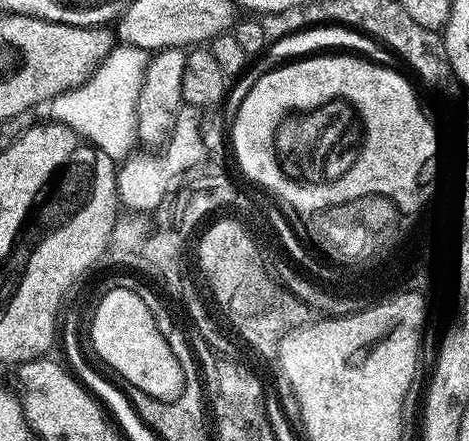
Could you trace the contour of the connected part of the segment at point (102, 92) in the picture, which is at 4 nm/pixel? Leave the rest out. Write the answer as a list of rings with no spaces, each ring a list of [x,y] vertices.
[[[126,42],[111,49],[111,52],[96,66],[95,72],[81,86],[68,92],[62,92],[57,98],[49,102],[51,108],[50,119],[56,124],[63,124],[82,136],[92,148],[104,152],[110,160],[123,162],[132,155],[131,147],[136,147],[137,137],[137,98],[141,94],[141,86],[147,69],[148,53],[141,48],[135,48]]]

